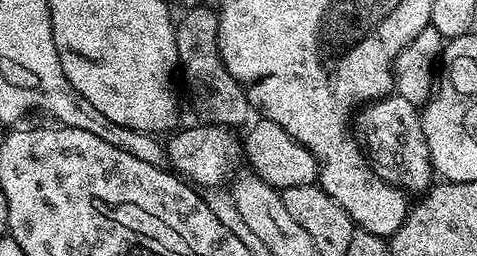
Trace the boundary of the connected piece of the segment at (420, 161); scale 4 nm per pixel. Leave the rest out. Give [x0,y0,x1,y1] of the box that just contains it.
[355,95,435,195]

